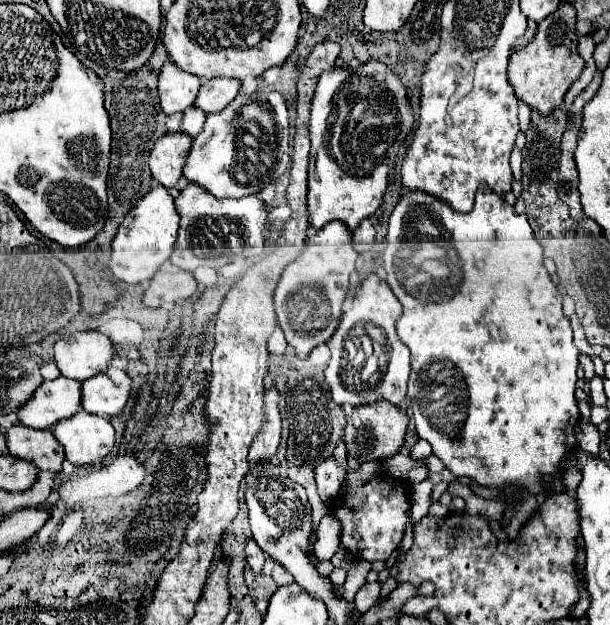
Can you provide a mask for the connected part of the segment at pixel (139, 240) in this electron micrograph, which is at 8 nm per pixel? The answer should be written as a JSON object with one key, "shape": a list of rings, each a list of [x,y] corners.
{"shape":[[[154,184],[152,190],[138,202],[138,206],[124,218],[118,228],[118,234],[114,236],[110,258],[112,274],[128,284],[148,282],[174,250],[178,220],[180,216],[174,208],[174,198],[170,196],[168,188],[164,188],[162,184]]]}

